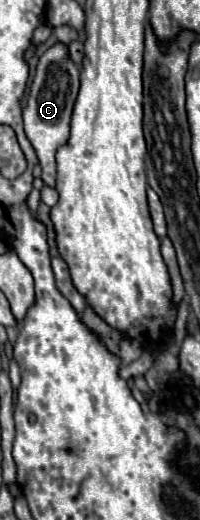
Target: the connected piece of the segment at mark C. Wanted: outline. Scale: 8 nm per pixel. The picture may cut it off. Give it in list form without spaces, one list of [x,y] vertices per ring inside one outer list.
[[[55,43],[49,47],[37,61],[35,77],[29,87],[27,105],[23,107],[23,121],[25,121],[25,135],[31,141],[39,165],[41,165],[41,179],[45,185],[55,185],[55,151],[69,139],[69,121],[71,111],[79,93],[79,69],[71,61],[67,45]]]

